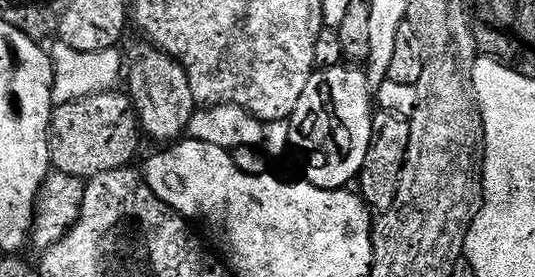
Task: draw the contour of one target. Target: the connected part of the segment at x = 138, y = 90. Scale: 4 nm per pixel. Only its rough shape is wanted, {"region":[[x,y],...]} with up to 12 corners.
{"region":[[151,43],[126,53],[139,128],[160,143],[198,103],[176,58]]}

